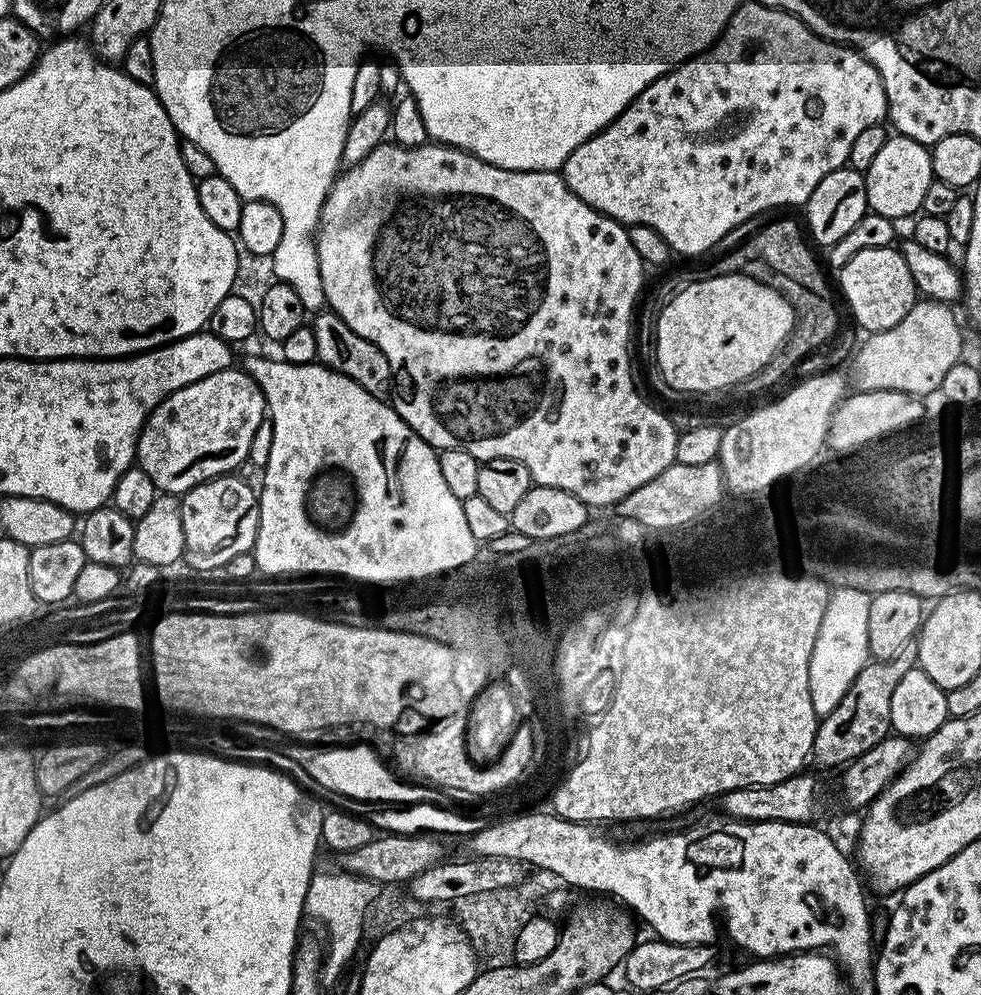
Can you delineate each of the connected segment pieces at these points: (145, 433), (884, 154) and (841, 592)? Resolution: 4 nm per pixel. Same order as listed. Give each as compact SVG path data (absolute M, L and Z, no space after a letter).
M239 367L218 370L182 390L174 390L158 407L148 415L148 421L140 432L136 443L135 463L154 482L154 486L164 494L183 494L194 486L214 479L215 476L226 476L235 473L245 463L250 454L250 442L258 426L266 419L264 391L257 386L254 378Z
M889 135L886 146L864 173L869 209L897 222L903 221L903 216L915 217L922 209L922 198L926 198L932 179L931 151L908 136Z
M836 588L829 595L826 614L822 614L822 627L818 630L818 642L814 642L814 654L810 658L810 698L817 717L822 718L834 710L842 694L869 663L866 626L870 626L871 601L869 593L849 588Z

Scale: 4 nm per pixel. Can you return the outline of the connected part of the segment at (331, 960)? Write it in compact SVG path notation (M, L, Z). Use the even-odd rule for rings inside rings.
M346 870L341 872L315 873L307 887L305 915L316 918L325 928L328 936L328 952L324 956L323 975L328 979L341 979L350 961L363 941L363 916L366 908L379 894L380 886L372 880L356 876Z

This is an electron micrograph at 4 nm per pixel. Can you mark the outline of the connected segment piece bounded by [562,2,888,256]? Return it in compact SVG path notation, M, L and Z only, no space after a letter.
M742 2L734 10L730 22L724 28L724 32L712 43L707 52L694 56L685 64L677 64L670 69L665 76L650 82L626 110L610 126L606 126L598 135L591 136L582 146L566 158L562 175L566 186L586 202L594 210L598 210L604 216L625 226L641 224L650 226L666 238L673 253L684 256L700 256L708 252L719 240L724 240L739 224L747 222L751 216L759 212L768 212L771 208L784 208L787 204L807 205L810 194L814 194L814 186L826 178L834 170L845 167L848 164L850 146L854 146L854 138L866 130L866 126L874 126L881 123L888 115L888 99L886 90L882 86L882 78L874 65L857 52L855 48L849 48L847 44L835 44L832 40L811 32L808 27L790 12L783 12L780 8L767 8L763 2L748 4Z

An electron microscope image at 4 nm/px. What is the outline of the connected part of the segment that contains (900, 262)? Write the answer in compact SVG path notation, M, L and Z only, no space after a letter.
M895 247L879 248L878 250L862 250L862 254L854 254L846 266L839 269L840 288L844 291L844 300L852 311L852 316L865 328L865 333L885 332L890 326L898 326L902 318L916 305L918 293L914 286L914 278L910 274L910 266L906 266L903 252Z

